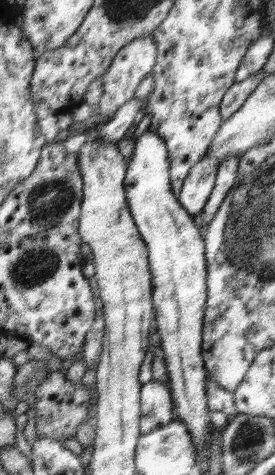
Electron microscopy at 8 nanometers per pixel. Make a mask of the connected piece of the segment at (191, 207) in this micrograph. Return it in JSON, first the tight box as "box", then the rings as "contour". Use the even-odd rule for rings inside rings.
{"box":[178,155,218,219],"contour":[[[204,155],[184,179],[178,200],[181,207],[194,219],[202,215],[207,199],[210,198],[217,170],[218,161]]]}

